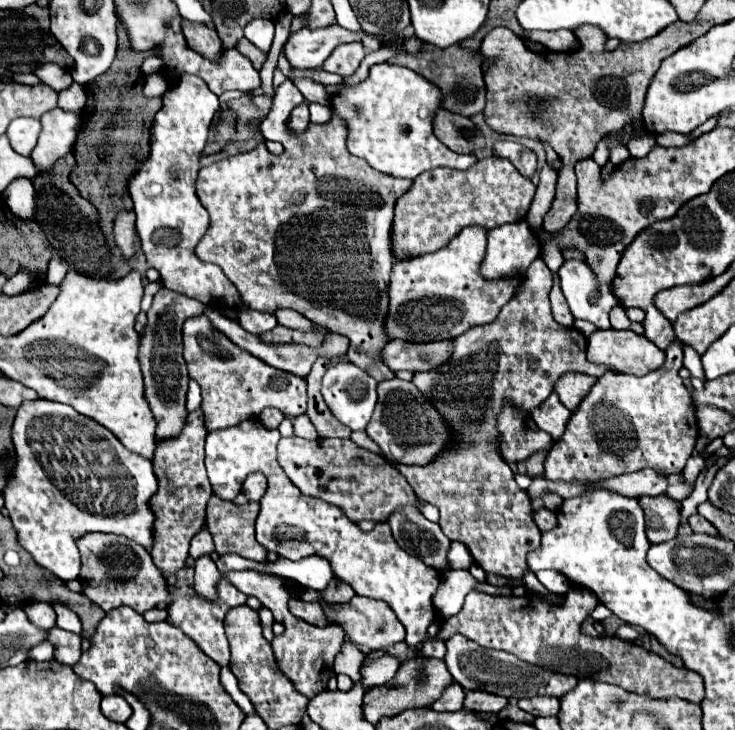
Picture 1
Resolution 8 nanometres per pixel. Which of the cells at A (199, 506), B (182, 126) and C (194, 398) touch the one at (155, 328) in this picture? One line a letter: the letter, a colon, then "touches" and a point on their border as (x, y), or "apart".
A: touches (179, 432)
B: touches (184, 294)
C: touches (185, 397)

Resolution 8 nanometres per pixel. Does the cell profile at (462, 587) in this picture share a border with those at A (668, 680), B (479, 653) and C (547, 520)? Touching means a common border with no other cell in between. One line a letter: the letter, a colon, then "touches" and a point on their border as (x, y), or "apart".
A: touches (480, 592)
B: apart
C: apart

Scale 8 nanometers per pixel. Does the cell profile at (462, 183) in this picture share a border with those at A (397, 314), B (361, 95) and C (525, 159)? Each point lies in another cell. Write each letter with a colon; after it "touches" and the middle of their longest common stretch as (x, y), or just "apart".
A: touches (443, 246)
B: touches (446, 167)
C: touches (513, 165)

